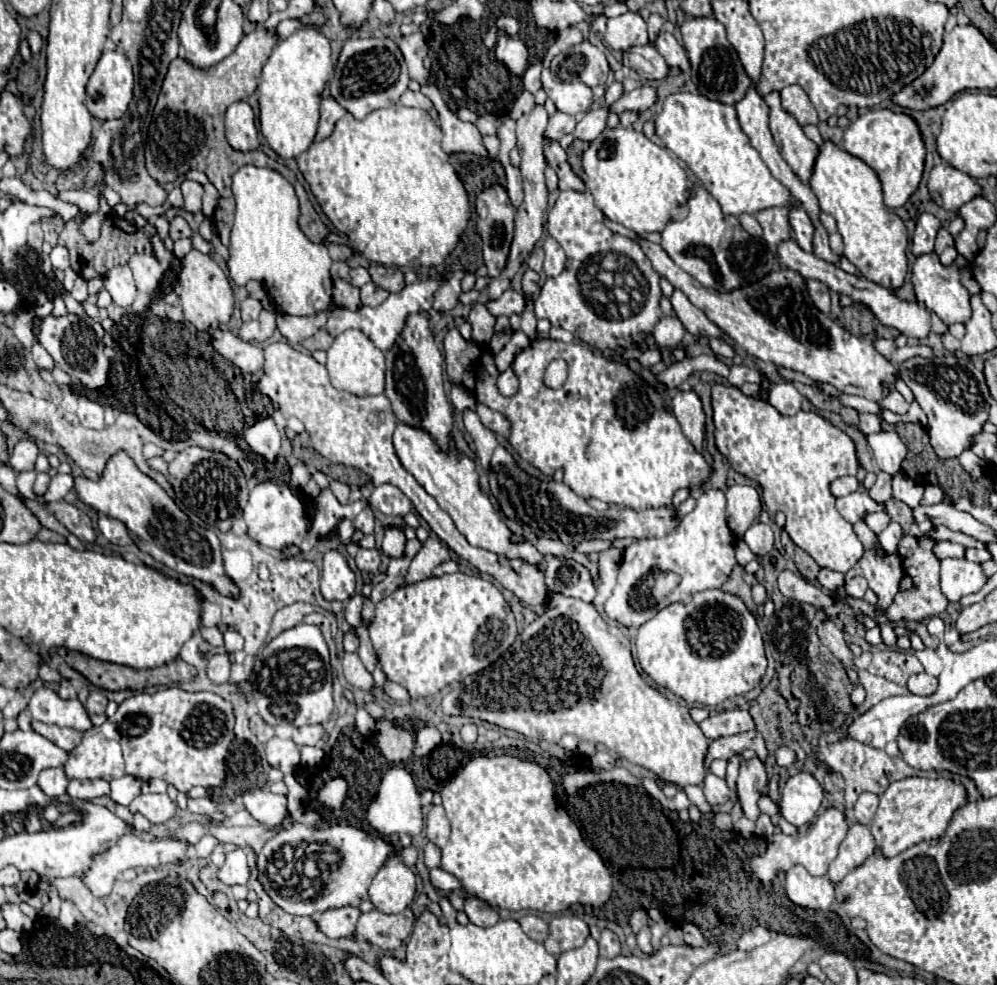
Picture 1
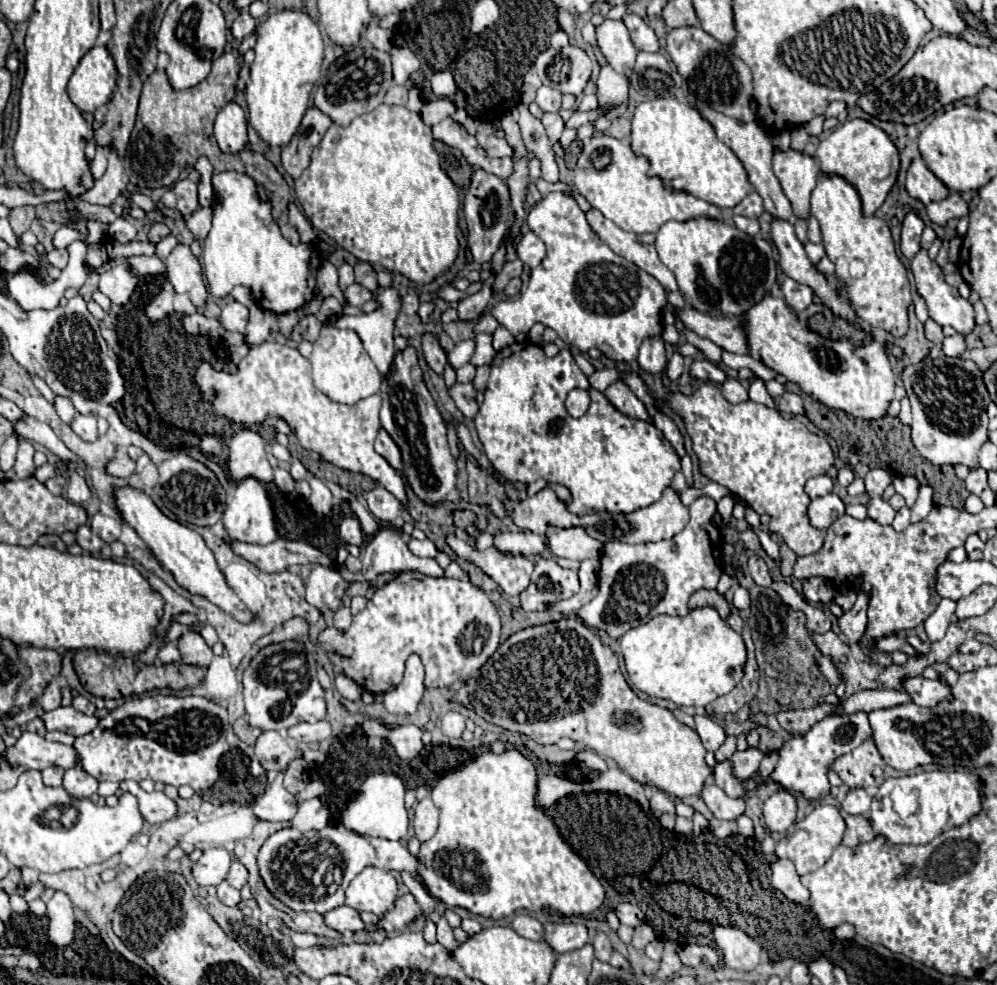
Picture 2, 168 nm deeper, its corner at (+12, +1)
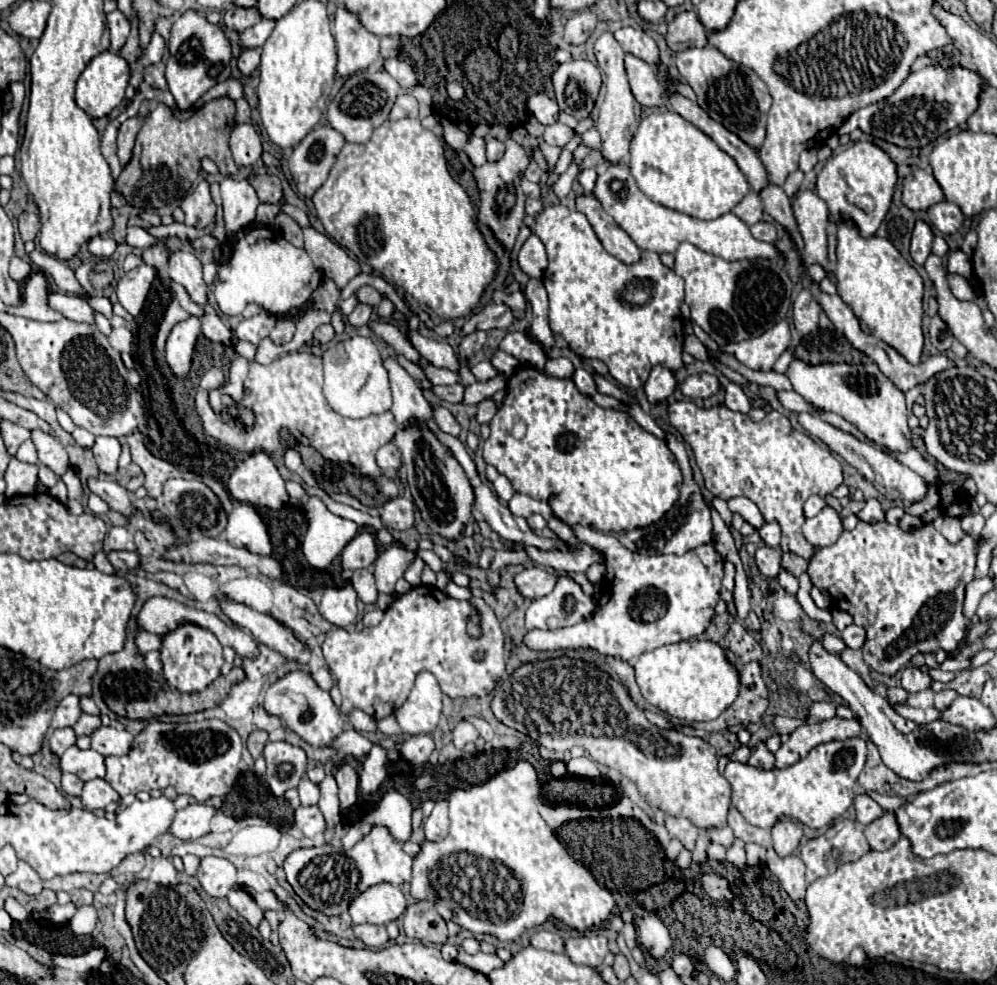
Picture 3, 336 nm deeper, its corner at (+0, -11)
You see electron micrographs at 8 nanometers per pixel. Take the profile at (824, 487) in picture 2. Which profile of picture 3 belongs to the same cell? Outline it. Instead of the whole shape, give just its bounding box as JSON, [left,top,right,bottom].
[803,496,827,518]

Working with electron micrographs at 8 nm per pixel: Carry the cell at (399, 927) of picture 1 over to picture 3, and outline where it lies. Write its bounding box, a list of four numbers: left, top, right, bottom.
[405,902,447,944]

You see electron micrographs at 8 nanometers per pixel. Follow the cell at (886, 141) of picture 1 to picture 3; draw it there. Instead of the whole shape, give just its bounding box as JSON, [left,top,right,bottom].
[817,140,897,236]

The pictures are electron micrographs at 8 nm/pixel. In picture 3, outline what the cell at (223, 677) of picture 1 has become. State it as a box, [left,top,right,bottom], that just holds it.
[161,624,223,692]

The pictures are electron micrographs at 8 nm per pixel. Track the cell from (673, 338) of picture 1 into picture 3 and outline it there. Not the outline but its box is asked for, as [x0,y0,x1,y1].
[645,366,677,402]

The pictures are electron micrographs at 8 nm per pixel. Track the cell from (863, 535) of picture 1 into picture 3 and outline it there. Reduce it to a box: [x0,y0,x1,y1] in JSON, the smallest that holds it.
[807,522,981,676]

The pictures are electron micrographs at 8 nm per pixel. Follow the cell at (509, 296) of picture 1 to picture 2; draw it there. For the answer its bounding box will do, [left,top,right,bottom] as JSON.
[491,192,667,364]

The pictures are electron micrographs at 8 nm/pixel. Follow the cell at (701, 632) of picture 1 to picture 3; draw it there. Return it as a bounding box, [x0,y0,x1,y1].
[635,638,741,724]

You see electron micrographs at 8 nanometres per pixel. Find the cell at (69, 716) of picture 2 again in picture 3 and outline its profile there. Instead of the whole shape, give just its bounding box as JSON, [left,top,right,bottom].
[91,726,133,756]

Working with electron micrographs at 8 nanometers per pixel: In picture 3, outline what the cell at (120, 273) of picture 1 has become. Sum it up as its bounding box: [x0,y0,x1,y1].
[117,264,157,316]

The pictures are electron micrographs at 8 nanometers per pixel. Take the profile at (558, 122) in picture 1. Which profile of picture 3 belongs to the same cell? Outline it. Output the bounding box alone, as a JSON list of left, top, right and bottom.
[543,122,573,146]

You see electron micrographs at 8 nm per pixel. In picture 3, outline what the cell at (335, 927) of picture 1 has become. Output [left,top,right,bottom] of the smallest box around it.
[353,924,387,948]

